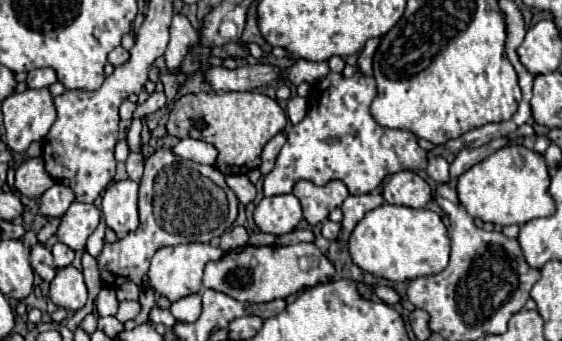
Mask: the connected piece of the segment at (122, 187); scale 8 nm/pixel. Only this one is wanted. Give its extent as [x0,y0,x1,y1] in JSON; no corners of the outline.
[103,179,139,237]

